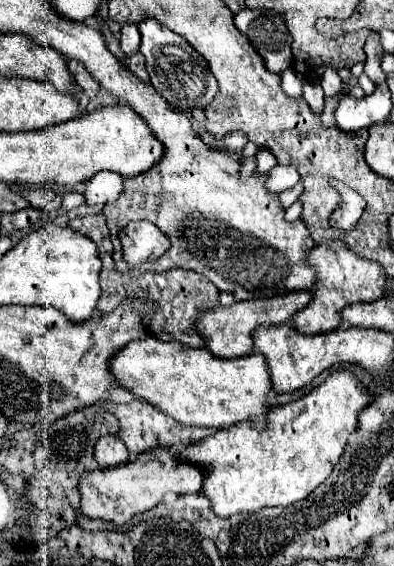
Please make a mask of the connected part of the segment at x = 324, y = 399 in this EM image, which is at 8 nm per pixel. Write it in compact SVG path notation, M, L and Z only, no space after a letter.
M335 371L325 383L315 387L309 395L291 401L281 407L271 407L267 419L267 431L255 431L249 423L239 423L227 429L219 429L215 435L183 449L177 453L177 459L189 461L203 471L203 495L213 503L213 513L221 519L227 519L235 513L253 513L263 507L289 507L305 499L315 487L319 487L337 465L347 437L357 427L357 415L369 405L369 395L363 385L349 371Z

